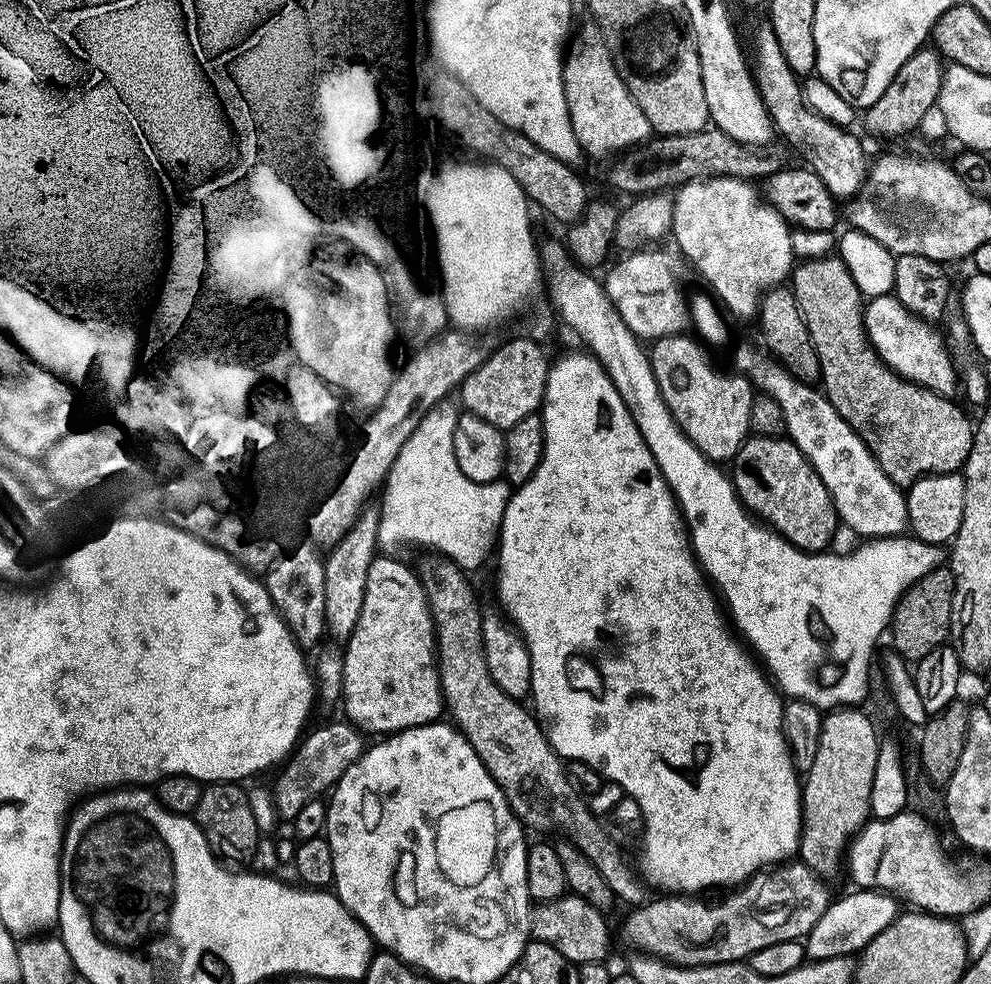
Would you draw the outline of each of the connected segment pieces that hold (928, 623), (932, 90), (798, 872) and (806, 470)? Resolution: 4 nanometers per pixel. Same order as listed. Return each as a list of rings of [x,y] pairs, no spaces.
[[[951,567],[937,568],[928,577],[920,580],[904,595],[895,608],[895,619],[890,627],[890,637],[896,643],[895,651],[903,656],[905,661],[919,662],[939,653],[940,648],[948,640],[948,635],[954,632],[954,617],[952,603],[956,597],[956,579]]]
[[[928,51],[914,53],[910,62],[898,70],[894,82],[890,82],[890,90],[886,90],[886,94],[882,94],[882,98],[878,98],[878,102],[863,113],[862,124],[864,120],[864,128],[870,135],[881,136],[884,140],[900,140],[911,132],[919,133],[925,115],[939,105],[946,64],[940,52]]]
[[[785,862],[753,876],[747,884],[729,891],[725,900],[693,898],[688,894],[668,894],[664,900],[653,899],[637,907],[628,920],[628,936],[645,956],[665,960],[678,968],[713,968],[723,964],[742,964],[751,961],[758,950],[778,946],[778,942],[807,941],[808,935],[822,922],[834,903],[834,895],[825,881],[802,862]]]
[[[765,436],[749,439],[748,443],[744,445],[744,449],[737,454],[734,467],[736,467],[734,488],[735,484],[737,488],[735,491],[753,517],[759,518],[765,525],[773,524],[777,528],[773,529],[787,543],[795,544],[797,548],[809,554],[823,553],[829,547],[827,544],[835,538],[836,524],[838,526],[835,503],[831,498],[830,490],[826,488],[822,478],[815,472],[814,466],[790,439],[771,440]]]

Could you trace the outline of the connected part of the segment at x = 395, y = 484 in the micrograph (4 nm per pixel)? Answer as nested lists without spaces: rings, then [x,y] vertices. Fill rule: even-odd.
[[[450,400],[440,403],[430,414],[431,421],[424,421],[416,431],[414,446],[427,453],[422,462],[418,453],[410,452],[392,468],[380,503],[382,522],[378,547],[386,556],[397,555],[398,547],[406,544],[434,548],[464,572],[473,574],[485,566],[499,545],[501,522],[513,489],[504,480],[476,484],[466,478],[456,456],[455,437],[460,412],[452,403]],[[434,421],[442,423],[434,430],[438,438],[430,440]]]

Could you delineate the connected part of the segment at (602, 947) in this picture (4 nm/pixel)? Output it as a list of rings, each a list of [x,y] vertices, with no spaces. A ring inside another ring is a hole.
[[[569,894],[560,900],[541,903],[533,911],[532,935],[539,943],[554,946],[573,966],[603,964],[609,959],[608,951],[612,948],[612,932],[604,916],[607,915],[601,909],[590,906],[581,896]]]

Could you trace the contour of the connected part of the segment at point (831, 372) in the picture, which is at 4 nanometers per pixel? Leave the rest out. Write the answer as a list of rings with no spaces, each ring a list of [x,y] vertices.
[[[827,258],[801,263],[790,277],[790,287],[796,293],[796,301],[820,359],[823,391],[838,414],[861,436],[862,442],[876,456],[882,470],[893,483],[911,486],[926,476],[959,473],[972,453],[973,423],[968,422],[951,399],[938,392],[931,392],[929,388],[922,388],[919,384],[909,384],[872,349],[864,325],[866,298],[858,290],[858,282],[854,282],[854,274],[850,274],[846,262],[839,258]]]

